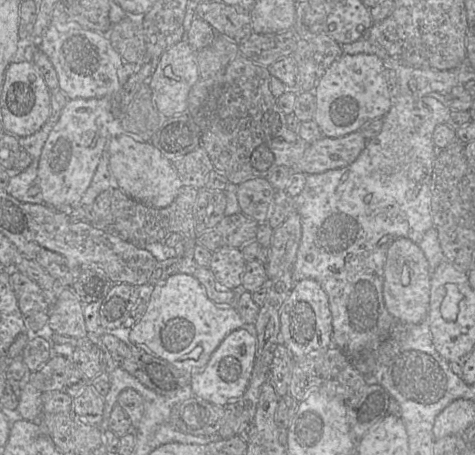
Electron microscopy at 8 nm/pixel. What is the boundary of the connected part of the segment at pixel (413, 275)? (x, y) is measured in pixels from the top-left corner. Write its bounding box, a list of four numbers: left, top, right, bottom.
[383,238,430,324]

